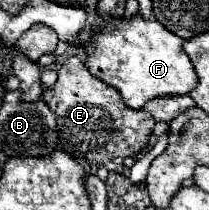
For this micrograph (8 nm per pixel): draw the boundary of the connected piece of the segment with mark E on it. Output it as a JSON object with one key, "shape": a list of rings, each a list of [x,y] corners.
{"shape":[[[77,56],[67,58],[57,74],[57,82],[43,92],[43,100],[57,116],[59,148],[71,158],[85,158],[89,164],[123,172],[123,160],[137,156],[149,142],[155,126],[151,114],[127,108],[119,90],[95,78]]]}

